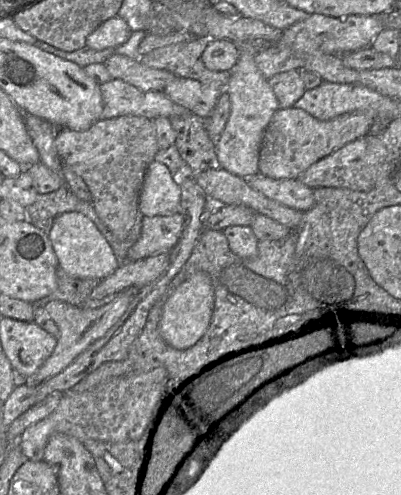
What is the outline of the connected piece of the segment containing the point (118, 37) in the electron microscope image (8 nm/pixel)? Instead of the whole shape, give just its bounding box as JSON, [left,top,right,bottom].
[86,16,132,50]

